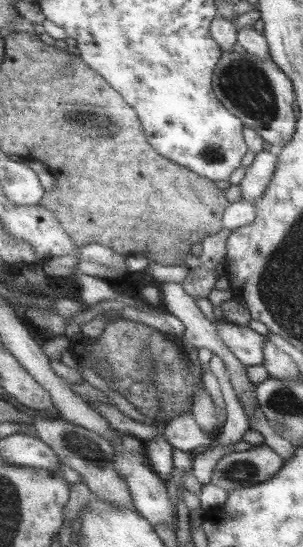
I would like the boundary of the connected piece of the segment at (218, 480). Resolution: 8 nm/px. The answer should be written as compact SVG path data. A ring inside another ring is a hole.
M264 443L245 451L227 452L215 463L209 483L228 493L273 477L284 462Z

